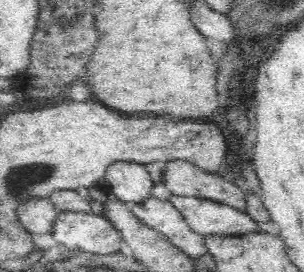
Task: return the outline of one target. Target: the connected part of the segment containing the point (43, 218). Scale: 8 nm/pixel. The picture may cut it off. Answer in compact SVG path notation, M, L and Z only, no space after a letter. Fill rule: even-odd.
M30 197L16 205L19 223L34 236L51 235L57 214L49 197Z

